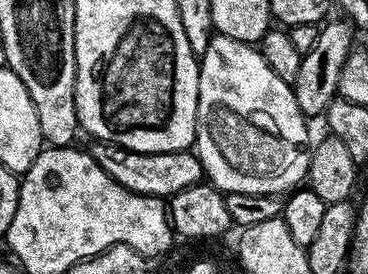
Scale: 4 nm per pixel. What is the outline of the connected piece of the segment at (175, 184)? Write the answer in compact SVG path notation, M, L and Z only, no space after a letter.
M97 143L94 146L91 152L95 163L99 163L115 183L127 187L127 191L168 199L187 187L202 184L203 170L196 152L180 149L174 153L131 153L121 145Z

